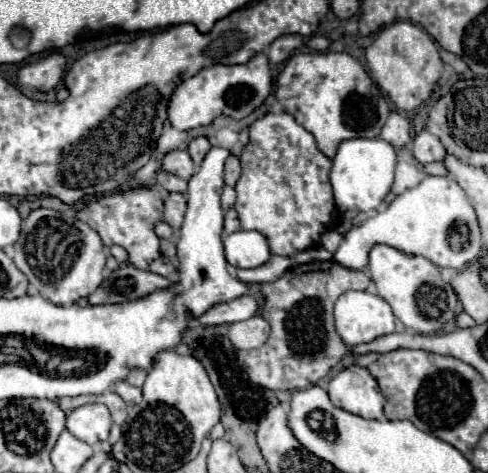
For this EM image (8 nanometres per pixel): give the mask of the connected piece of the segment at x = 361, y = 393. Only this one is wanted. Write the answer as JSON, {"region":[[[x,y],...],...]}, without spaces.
{"region":[[[349,367],[337,373],[327,387],[331,403],[339,409],[345,409],[353,415],[365,419],[383,421],[383,405],[385,397],[379,391],[377,381],[369,375],[367,369]]]}

